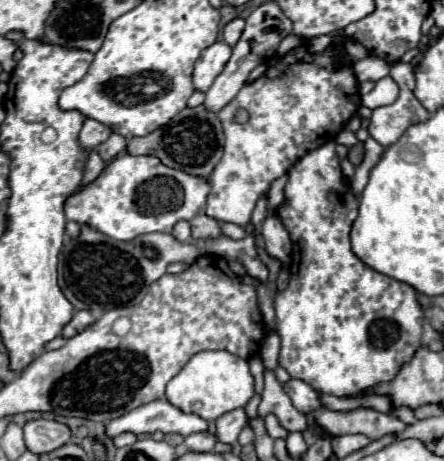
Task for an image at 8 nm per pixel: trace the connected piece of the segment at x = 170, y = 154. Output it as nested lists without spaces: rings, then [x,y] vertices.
[[[200,104],[196,108],[186,106],[184,110],[180,110],[180,114],[176,114],[176,118],[172,122],[156,128],[148,136],[128,140],[126,152],[132,156],[136,156],[136,154],[156,156],[156,158],[160,158],[160,162],[164,162],[170,168],[184,170],[188,174],[206,178],[212,174],[214,166],[222,158],[222,148],[224,148],[224,130],[222,130],[220,118],[216,112],[212,112],[204,104]]]

